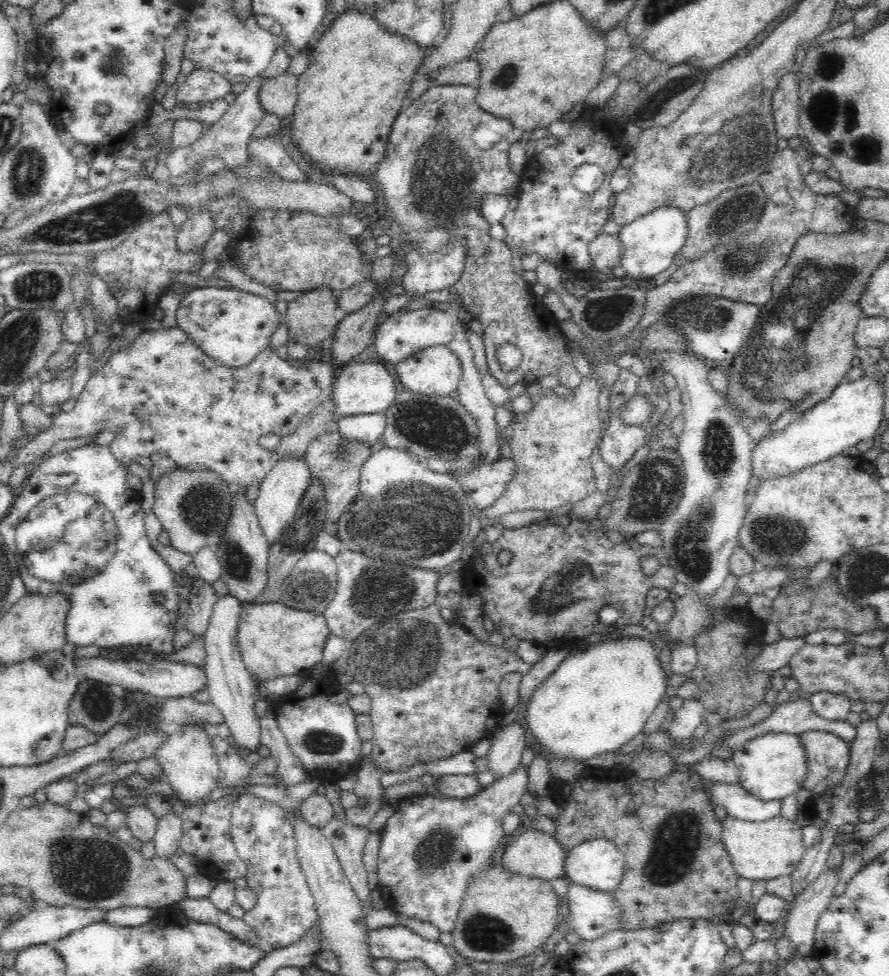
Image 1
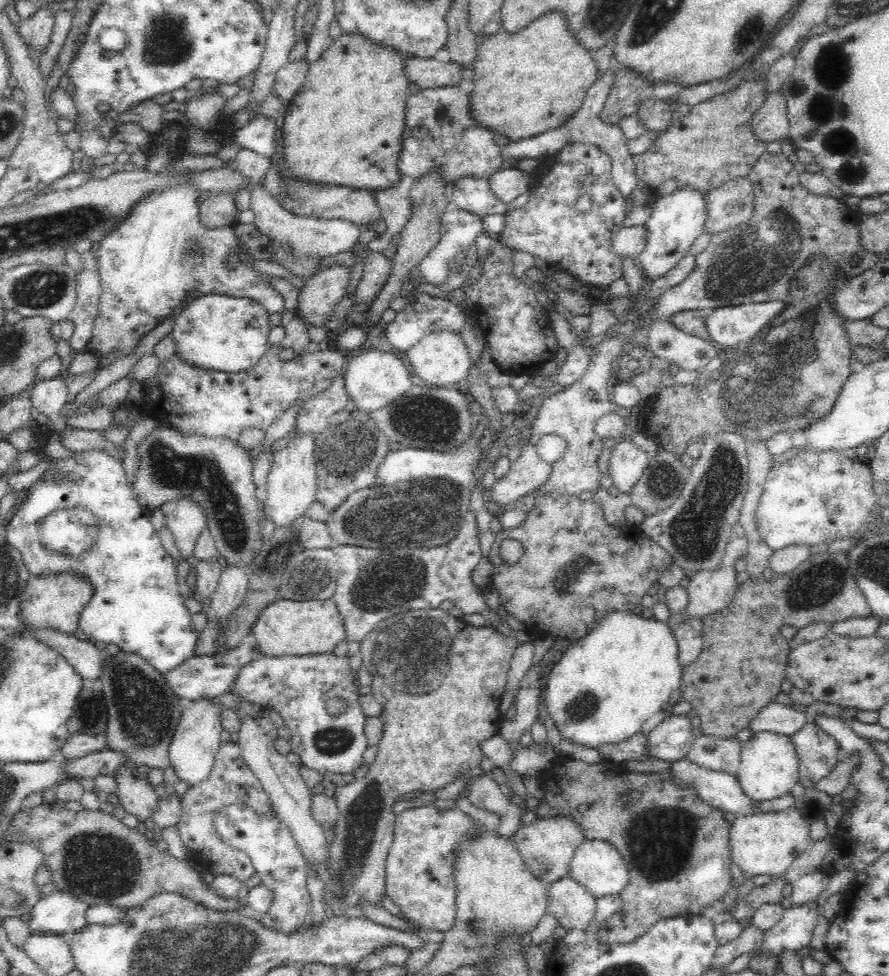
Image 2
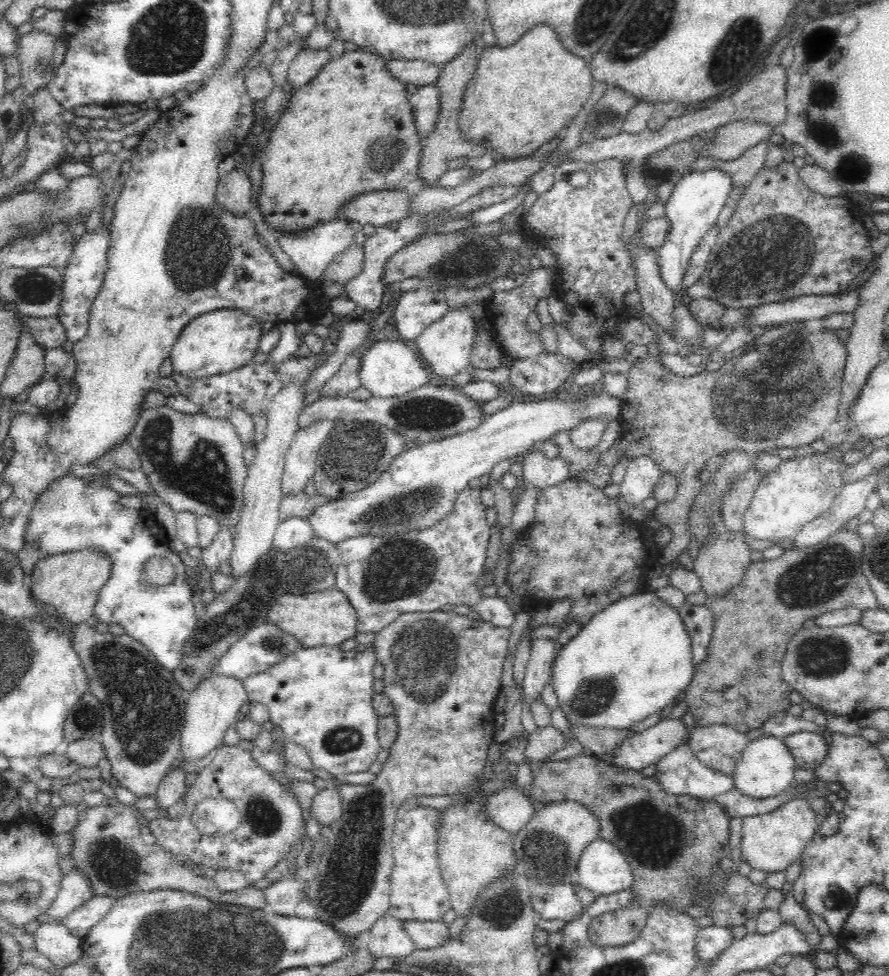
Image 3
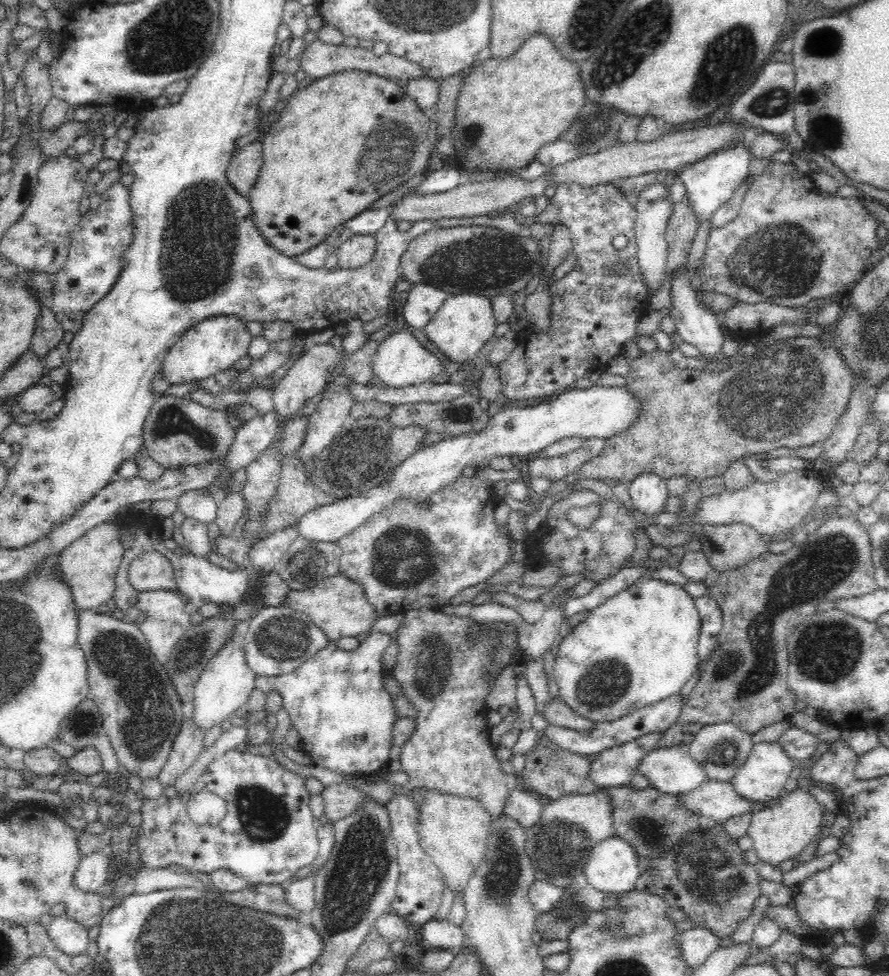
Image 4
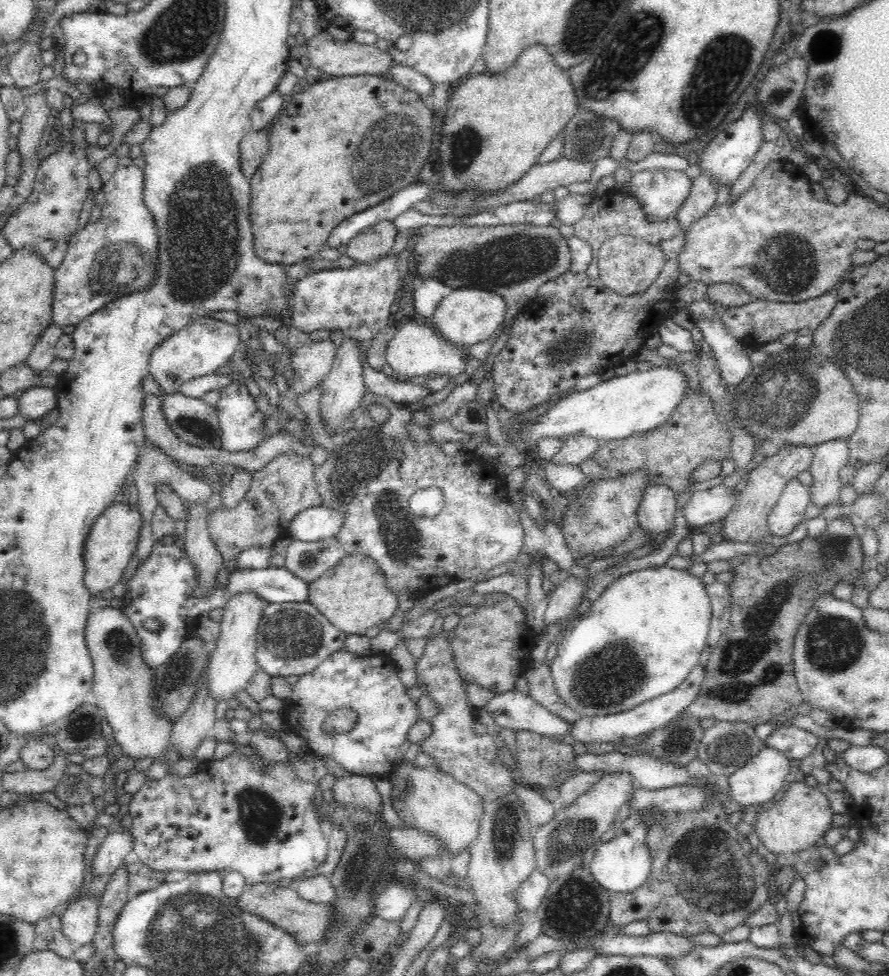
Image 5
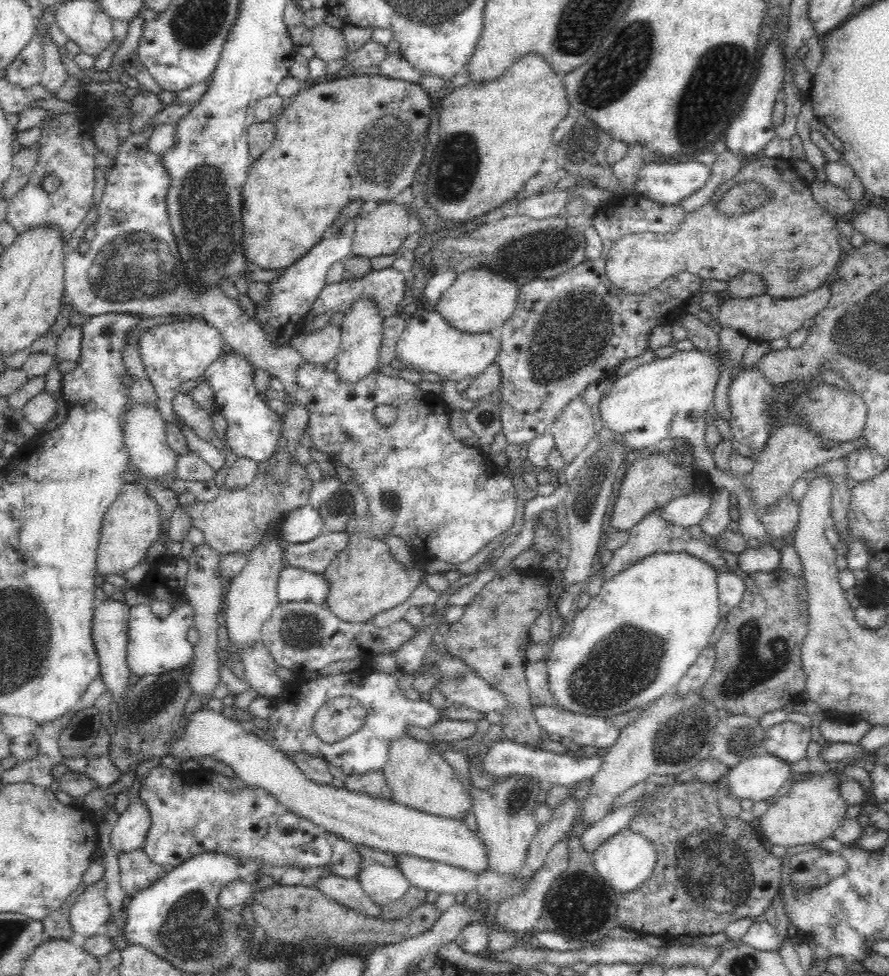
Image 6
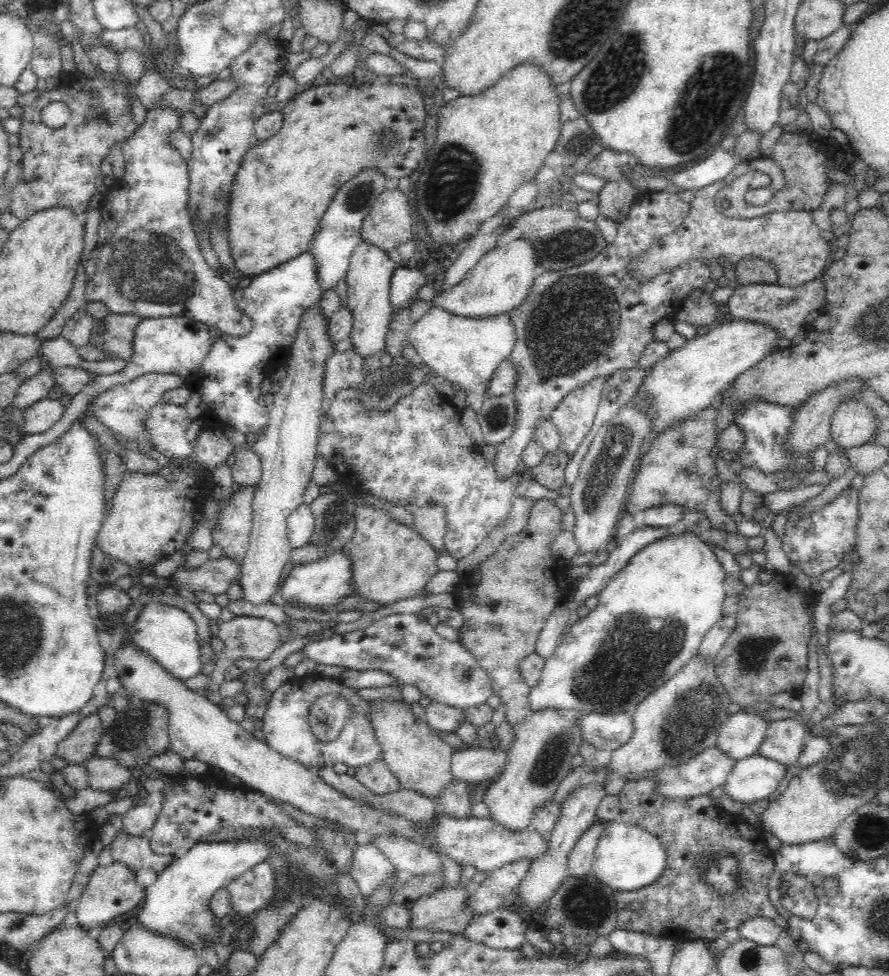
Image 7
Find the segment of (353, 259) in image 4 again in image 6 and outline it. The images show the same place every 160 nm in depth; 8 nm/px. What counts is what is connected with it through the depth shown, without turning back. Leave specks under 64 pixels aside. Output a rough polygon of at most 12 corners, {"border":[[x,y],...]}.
{"border":[[376,205],[360,217],[354,256],[384,256],[414,229],[405,205]]}

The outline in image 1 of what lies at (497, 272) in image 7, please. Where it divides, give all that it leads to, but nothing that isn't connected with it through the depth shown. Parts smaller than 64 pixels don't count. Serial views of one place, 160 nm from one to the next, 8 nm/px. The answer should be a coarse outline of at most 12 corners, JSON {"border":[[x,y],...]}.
{"border":[[447,346],[415,352],[391,367],[398,386],[453,396],[461,363]]}

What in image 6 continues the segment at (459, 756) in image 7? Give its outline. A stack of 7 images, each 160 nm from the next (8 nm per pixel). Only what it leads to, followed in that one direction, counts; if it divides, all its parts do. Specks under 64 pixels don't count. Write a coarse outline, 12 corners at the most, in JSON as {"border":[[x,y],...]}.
{"border":[[495,739],[481,758],[499,780],[530,775],[570,786],[591,779],[603,757],[567,755]]}

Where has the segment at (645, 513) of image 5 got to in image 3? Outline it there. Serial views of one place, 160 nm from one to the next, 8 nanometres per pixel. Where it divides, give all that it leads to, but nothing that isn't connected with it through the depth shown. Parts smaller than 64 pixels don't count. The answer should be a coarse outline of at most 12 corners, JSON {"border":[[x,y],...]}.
{"border":[[654,459],[628,461],[619,496],[632,506],[650,498],[660,476]]}

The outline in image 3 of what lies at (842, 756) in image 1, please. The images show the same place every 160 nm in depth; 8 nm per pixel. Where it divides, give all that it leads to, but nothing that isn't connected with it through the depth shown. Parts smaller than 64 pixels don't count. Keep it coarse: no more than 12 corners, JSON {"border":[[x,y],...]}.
{"border":[[820,733],[784,737],[797,768],[814,774],[829,744]]}

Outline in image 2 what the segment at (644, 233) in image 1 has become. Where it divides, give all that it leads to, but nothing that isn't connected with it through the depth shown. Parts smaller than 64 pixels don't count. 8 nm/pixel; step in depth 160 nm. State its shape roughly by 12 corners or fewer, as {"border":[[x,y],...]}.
{"border":[[696,189],[653,202],[635,257],[647,280],[687,255],[706,222]]}

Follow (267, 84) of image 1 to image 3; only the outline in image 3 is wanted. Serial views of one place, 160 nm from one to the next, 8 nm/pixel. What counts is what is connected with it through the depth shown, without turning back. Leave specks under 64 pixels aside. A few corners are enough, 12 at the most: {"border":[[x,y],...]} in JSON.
{"border":[[301,50],[288,64],[292,91],[304,86],[333,58],[324,50]]}

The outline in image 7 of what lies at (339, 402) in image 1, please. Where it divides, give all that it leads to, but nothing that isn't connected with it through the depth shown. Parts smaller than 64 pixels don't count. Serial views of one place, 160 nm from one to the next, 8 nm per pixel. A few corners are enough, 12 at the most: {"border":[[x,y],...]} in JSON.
{"border":[[431,306],[408,333],[416,360],[458,383],[476,413],[515,346],[508,313]]}

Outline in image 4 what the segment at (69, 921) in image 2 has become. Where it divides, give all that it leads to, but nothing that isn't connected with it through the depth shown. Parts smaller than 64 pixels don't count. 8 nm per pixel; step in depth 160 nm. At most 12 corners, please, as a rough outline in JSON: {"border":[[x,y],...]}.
{"border":[[101,850],[82,857],[73,886],[86,893],[103,891],[109,858]]}

